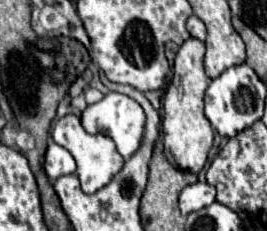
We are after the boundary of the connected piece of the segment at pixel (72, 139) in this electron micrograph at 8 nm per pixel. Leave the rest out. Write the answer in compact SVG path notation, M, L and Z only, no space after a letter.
M69 114L69 116L59 118L51 136L59 146L67 148L73 154L73 158L77 162L77 176L81 180L81 188L85 194L95 194L97 190L101 190L121 170L121 166L125 162L123 156L115 150L113 140L103 134L95 134L95 136L87 134L79 122L79 116Z

